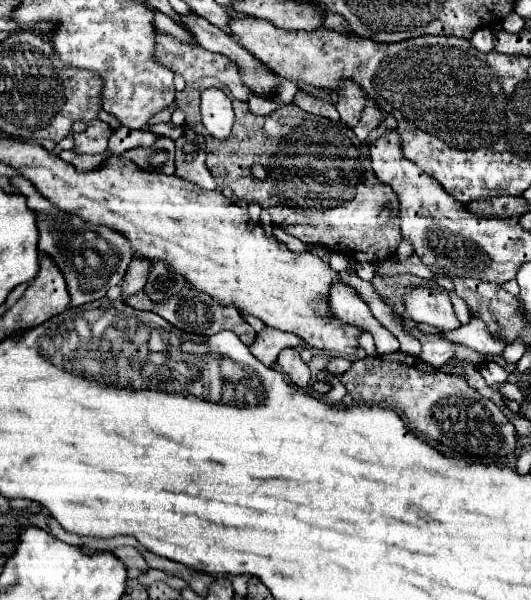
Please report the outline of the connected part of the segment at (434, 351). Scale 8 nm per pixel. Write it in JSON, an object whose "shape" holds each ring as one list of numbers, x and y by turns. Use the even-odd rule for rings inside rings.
{"shape":[[422,334,422,336,418,336,418,340,420,340,422,346,420,359,426,364,434,366,434,368,440,368,452,356,458,356,458,358,466,358,466,360,472,360,472,362,494,360,494,362,502,364,508,372,514,372,514,364,506,364,502,356,482,356,482,354,462,346,462,344,452,344,438,334]]}

